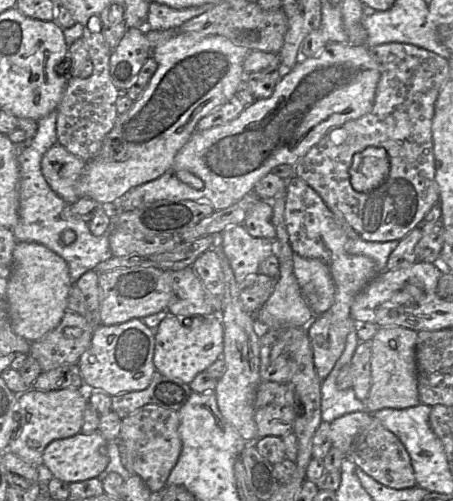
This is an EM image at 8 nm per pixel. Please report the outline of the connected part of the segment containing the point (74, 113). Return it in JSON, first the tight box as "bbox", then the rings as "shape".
{"bbox":[56,17,121,162],"shape":[[[92,17],[83,27],[82,38],[87,43],[88,57],[93,65],[92,75],[88,78],[71,77],[63,97],[56,109],[56,134],[58,144],[84,162],[90,161],[99,152],[103,140],[111,131],[118,117],[116,103],[121,95],[112,82],[110,75],[111,50],[106,43],[99,17]]]}

